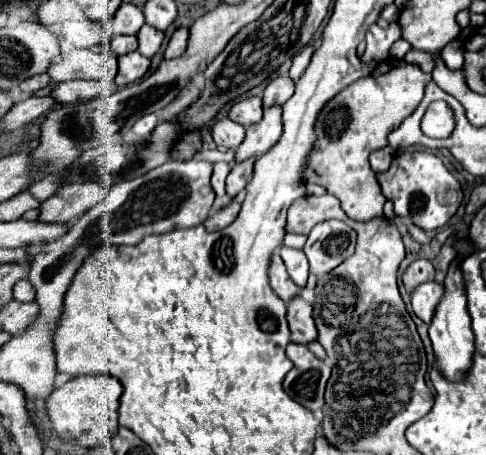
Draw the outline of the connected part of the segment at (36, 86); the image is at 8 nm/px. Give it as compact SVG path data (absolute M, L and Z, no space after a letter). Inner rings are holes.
M43 73L43 75L37 75L37 77L29 77L29 79L25 79L19 87L21 87L21 91L25 91L25 93L35 93L35 91L47 87L49 81L51 81L49 75Z

